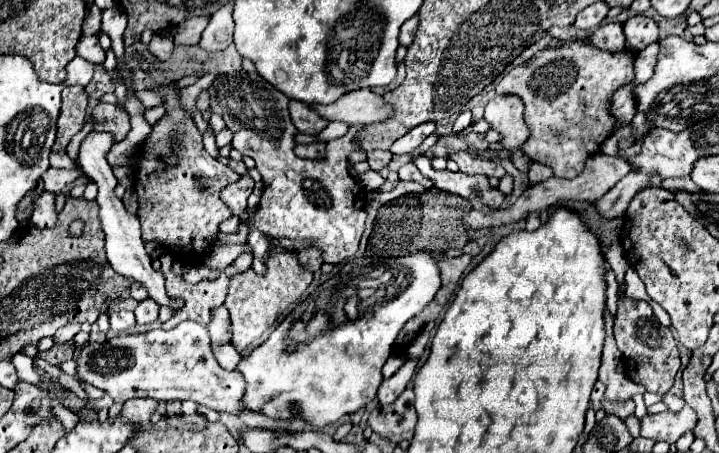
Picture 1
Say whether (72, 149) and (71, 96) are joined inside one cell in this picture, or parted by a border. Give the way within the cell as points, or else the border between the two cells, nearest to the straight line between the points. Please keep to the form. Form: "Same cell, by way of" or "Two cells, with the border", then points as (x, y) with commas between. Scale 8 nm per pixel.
Two cells, with the border (66, 153), (66, 148), (70, 143), (71, 139), (74, 137), (74, 135), (76, 135), (78, 132), (82, 130), (85, 122)

